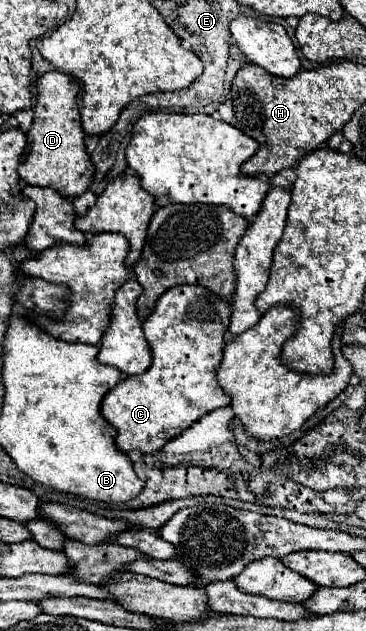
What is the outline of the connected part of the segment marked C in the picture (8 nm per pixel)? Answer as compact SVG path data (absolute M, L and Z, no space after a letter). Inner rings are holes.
M178 285L168 289L156 303L154 313L144 323L144 333L152 349L152 365L140 375L132 375L120 381L104 399L102 415L118 431L116 445L120 451L128 453L138 449L142 453L160 451L170 439L178 437L202 415L230 405L230 397L224 395L216 381L216 371L222 361L224 335L230 325L230 301L206 291L202 285Z

